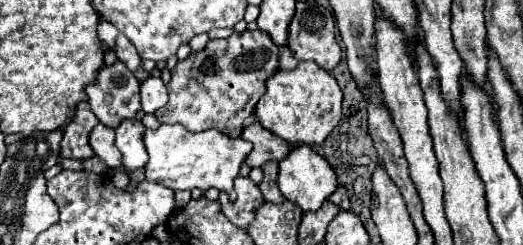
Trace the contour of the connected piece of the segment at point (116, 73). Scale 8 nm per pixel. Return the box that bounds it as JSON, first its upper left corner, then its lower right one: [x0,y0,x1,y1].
[86,62,140,128]

